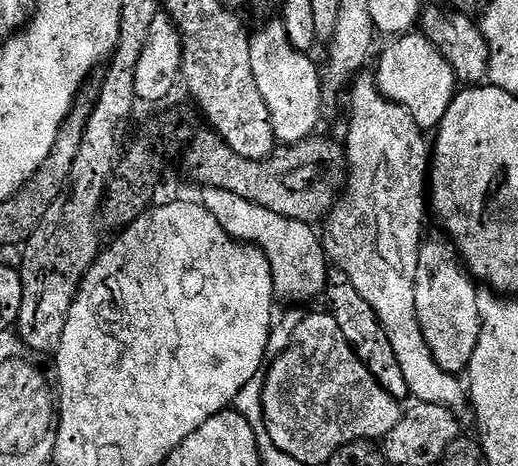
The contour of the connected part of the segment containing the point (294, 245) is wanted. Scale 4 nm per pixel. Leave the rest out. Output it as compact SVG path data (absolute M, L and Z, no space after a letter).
M209 186L202 193L201 205L217 216L217 224L221 224L221 228L225 228L225 232L236 242L256 246L269 260L273 288L282 301L284 298L287 304L303 304L299 302L307 302L318 294L320 297L326 291L329 259L312 223L277 216L277 212L269 212L269 208L261 208L233 192L225 192L225 188Z

